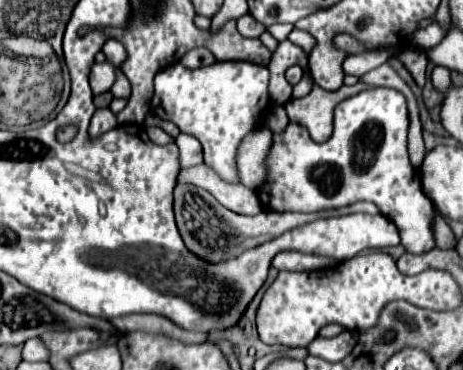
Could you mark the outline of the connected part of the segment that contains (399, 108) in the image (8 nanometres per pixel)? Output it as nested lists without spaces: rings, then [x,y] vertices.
[[[373,88],[345,98],[335,106],[333,134],[327,142],[313,142],[307,128],[297,124],[289,124],[283,134],[275,136],[273,158],[269,158],[273,176],[269,186],[259,190],[259,200],[271,210],[301,212],[341,208],[369,200],[383,216],[395,222],[407,252],[425,254],[437,248],[433,232],[437,212],[421,188],[419,172],[409,160],[407,134],[407,102],[397,90]]]

